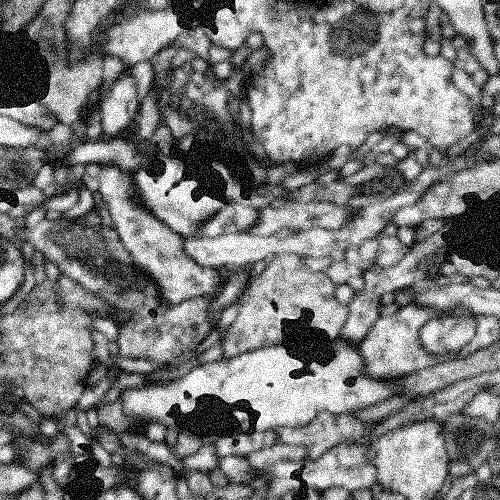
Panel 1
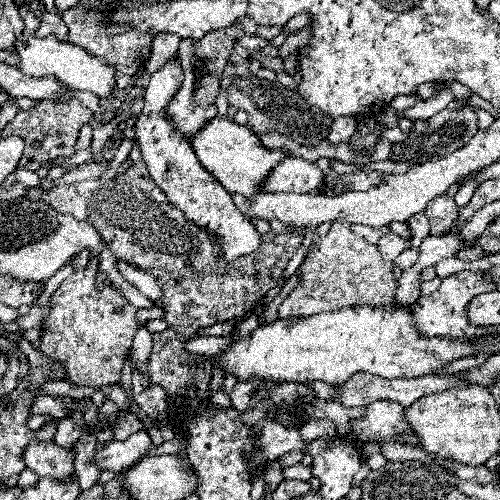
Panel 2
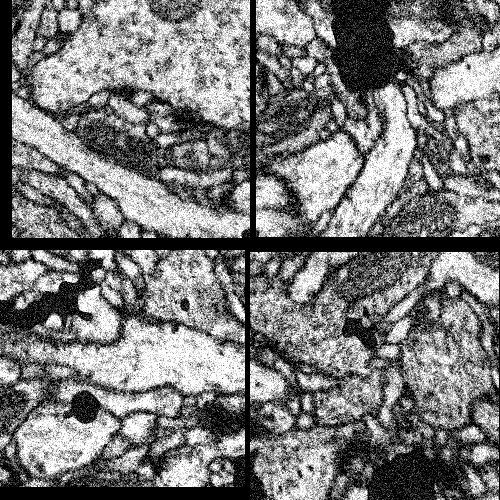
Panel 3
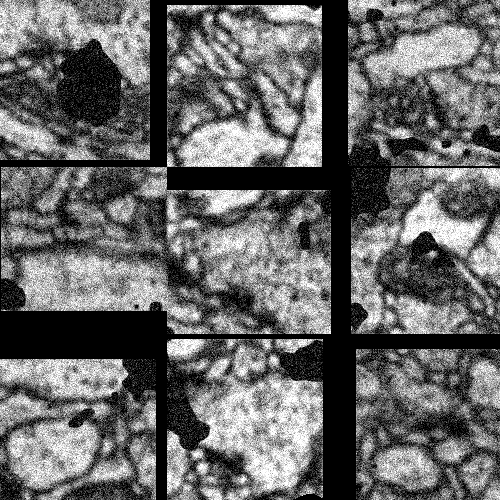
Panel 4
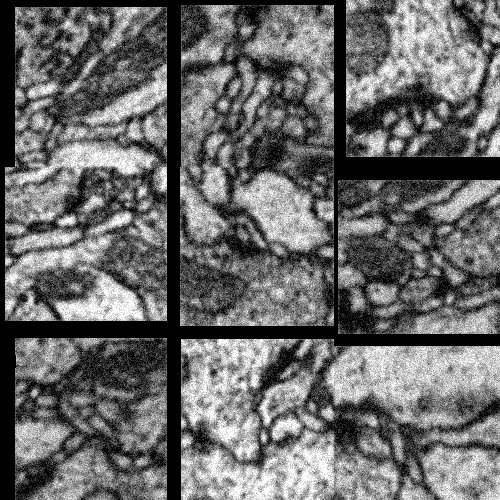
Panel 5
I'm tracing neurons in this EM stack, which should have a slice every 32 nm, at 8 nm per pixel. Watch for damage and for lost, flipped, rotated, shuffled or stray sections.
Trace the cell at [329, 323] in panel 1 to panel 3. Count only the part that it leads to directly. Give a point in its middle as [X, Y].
[187, 291]

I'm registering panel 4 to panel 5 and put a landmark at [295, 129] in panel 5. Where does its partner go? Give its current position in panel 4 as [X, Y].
[174, 81]

